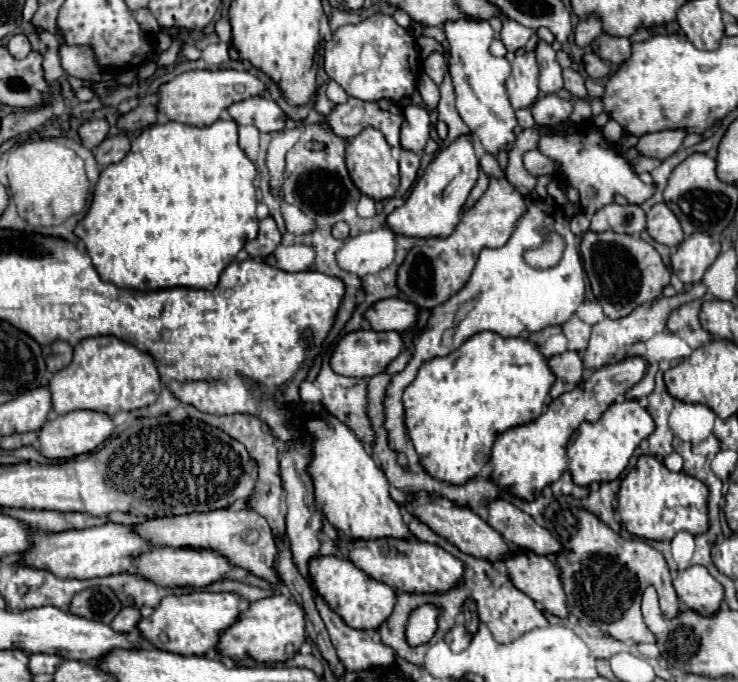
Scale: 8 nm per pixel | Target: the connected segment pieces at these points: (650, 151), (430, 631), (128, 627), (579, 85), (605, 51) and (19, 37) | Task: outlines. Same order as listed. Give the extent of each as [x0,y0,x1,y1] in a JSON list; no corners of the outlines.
[[638,130,686,160],[406,604,442,648],[110,608,140,634],[562,68,586,98],[598,34,632,64],[8,34,30,58]]

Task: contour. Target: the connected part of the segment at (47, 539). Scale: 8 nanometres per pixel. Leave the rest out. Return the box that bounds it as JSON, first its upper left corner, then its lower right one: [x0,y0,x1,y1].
[22,524,144,578]

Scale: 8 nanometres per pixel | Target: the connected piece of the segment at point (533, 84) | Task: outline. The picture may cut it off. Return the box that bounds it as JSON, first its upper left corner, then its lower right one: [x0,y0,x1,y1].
[508,50,538,110]

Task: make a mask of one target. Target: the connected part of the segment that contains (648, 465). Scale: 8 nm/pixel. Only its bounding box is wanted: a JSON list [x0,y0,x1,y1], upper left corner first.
[618,456,708,540]

